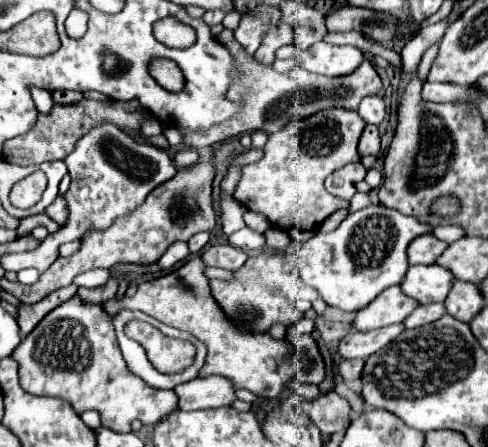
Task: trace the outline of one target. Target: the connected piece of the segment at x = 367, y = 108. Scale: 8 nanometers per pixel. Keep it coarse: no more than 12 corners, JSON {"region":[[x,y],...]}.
{"region":[[367,96],[357,114],[367,124],[381,124],[385,104],[379,96]]}

